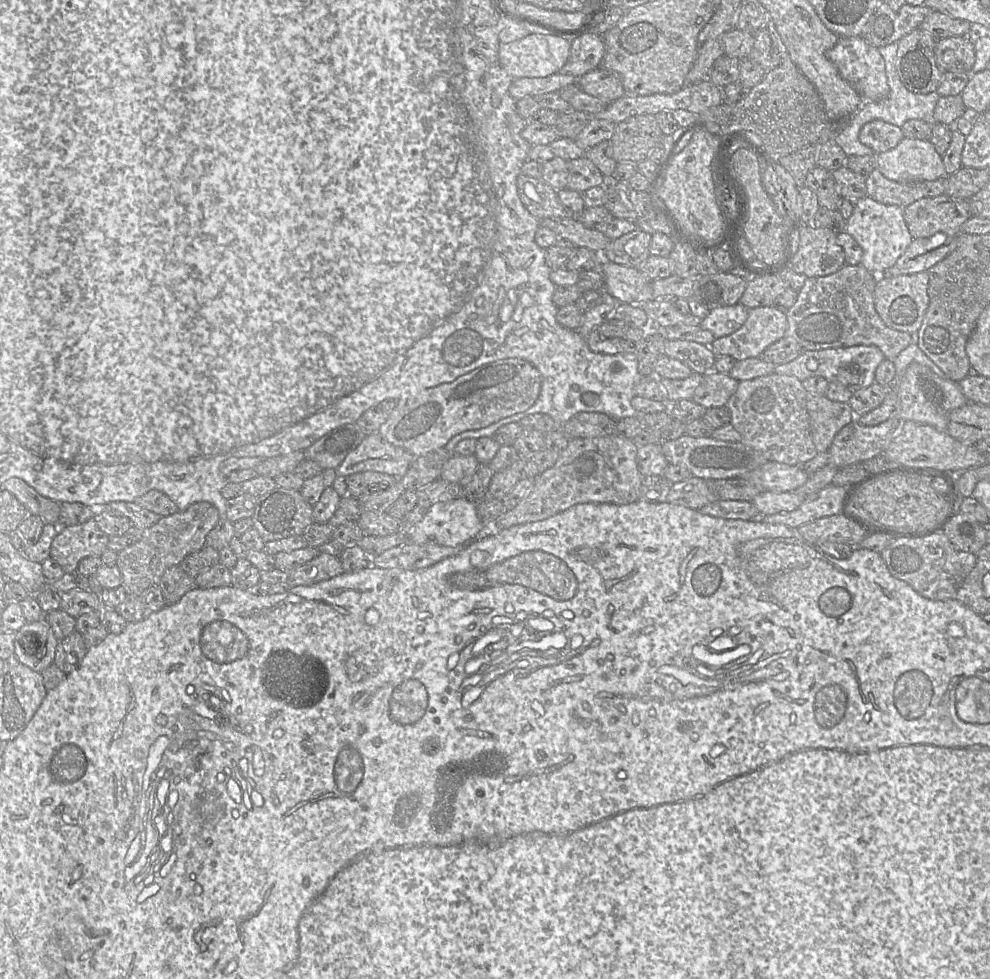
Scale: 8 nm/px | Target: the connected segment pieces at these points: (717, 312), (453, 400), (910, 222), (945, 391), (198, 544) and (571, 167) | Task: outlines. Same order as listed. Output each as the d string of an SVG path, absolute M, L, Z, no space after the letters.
M740 302L733 306L715 308L701 321L700 326L718 339L737 331L747 320L748 312L749 309Z
M521 358L497 360L476 368L450 383L439 384L411 397L398 399L396 407L377 433L415 458L421 457L445 447L450 439L464 431L484 428L503 418L526 411L538 399L541 387L542 375L528 361Z
M946 194L922 198L904 208L904 220L914 239L930 238L937 233L956 237L970 217L967 200Z
M915 362L898 378L898 396L897 416L903 421L925 424L942 431L947 430L950 413L968 403L958 383L941 378L927 366Z
M196 502L186 510L162 517L153 526L143 529L141 538L118 553L116 562L122 576L122 585L128 595L139 595L150 586L158 585L165 570L179 565L189 554L206 545L209 532L219 521L218 509L208 502Z
M587 157L567 161L568 182L566 188L578 192L606 184L606 177L598 167Z

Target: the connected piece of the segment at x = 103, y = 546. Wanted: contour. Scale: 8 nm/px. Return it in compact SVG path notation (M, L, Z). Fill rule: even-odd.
M94 519L81 524L59 526L51 544L50 557L60 564L65 573L74 573L82 559L91 556L101 558L108 549L109 538Z

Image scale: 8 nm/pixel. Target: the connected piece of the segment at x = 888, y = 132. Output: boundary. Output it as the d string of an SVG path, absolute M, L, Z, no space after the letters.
M877 119L864 124L858 136L876 155L895 148L903 137L900 127Z

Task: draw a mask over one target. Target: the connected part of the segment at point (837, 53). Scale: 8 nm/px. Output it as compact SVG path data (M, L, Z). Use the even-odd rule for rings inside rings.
M862 37L839 38L837 43L826 52L826 57L863 101L879 101L888 96L889 85L887 83L885 61L878 48L868 44Z

